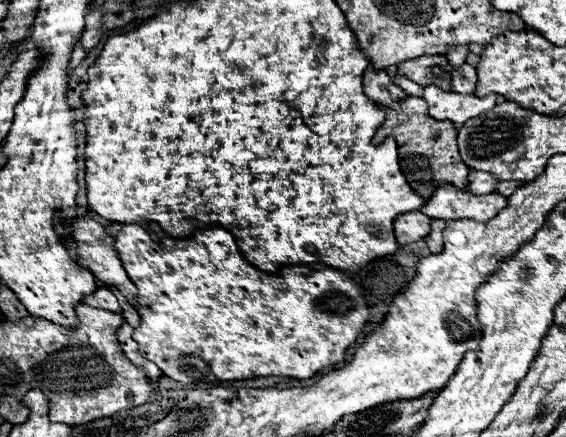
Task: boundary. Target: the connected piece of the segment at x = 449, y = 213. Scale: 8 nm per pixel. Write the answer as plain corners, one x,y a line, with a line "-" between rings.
442,184
436,188
434,196
420,208
430,218
442,218
442,220
478,220
486,222
492,216
496,216
502,208
506,208
508,198
504,198
498,192
474,196
468,190
454,188
452,184

